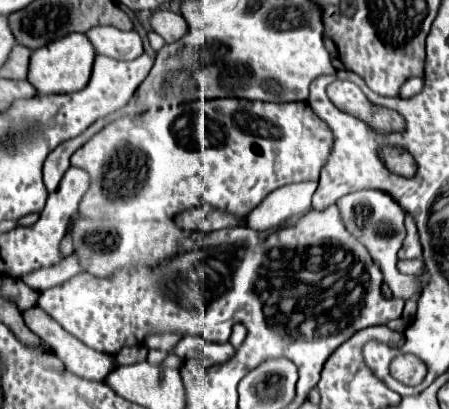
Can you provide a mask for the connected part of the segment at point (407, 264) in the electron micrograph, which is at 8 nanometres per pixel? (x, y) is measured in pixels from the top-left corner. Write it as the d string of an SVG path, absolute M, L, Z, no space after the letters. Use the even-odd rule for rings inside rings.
M413 258L413 260L401 260L401 262L397 262L397 268L403 274L421 274L423 268L425 268L425 264L423 264L421 258Z

